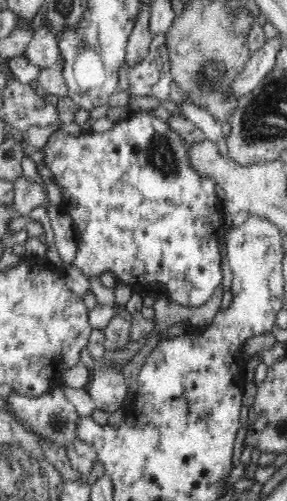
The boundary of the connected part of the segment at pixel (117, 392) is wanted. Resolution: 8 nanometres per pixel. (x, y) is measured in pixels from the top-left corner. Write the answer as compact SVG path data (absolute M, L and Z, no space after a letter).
M104 366L93 373L88 393L92 397L95 409L114 412L123 407L128 392L126 380L115 368Z

